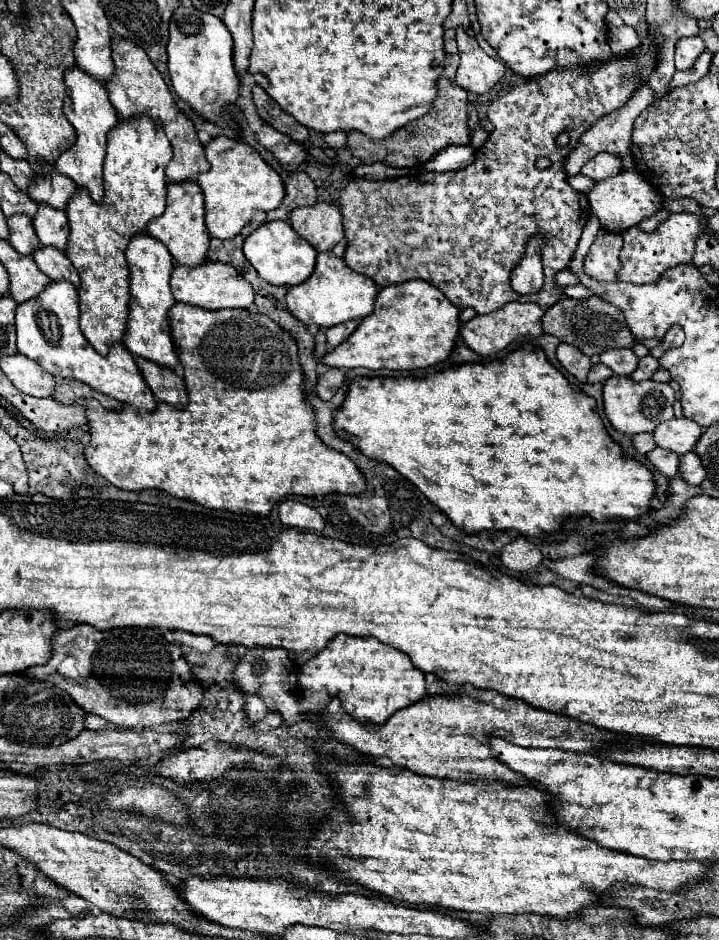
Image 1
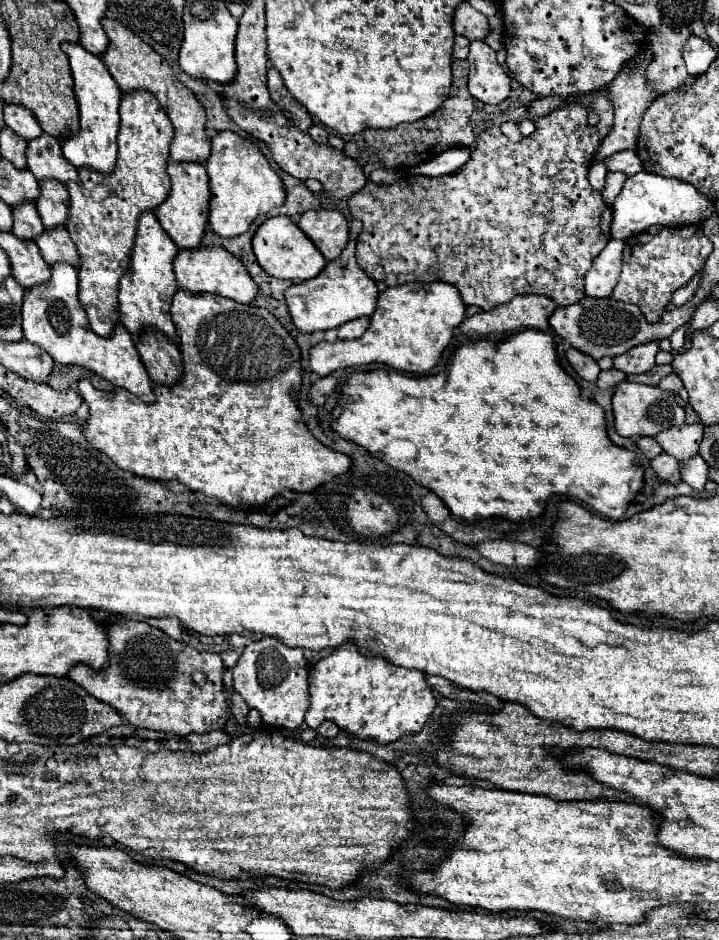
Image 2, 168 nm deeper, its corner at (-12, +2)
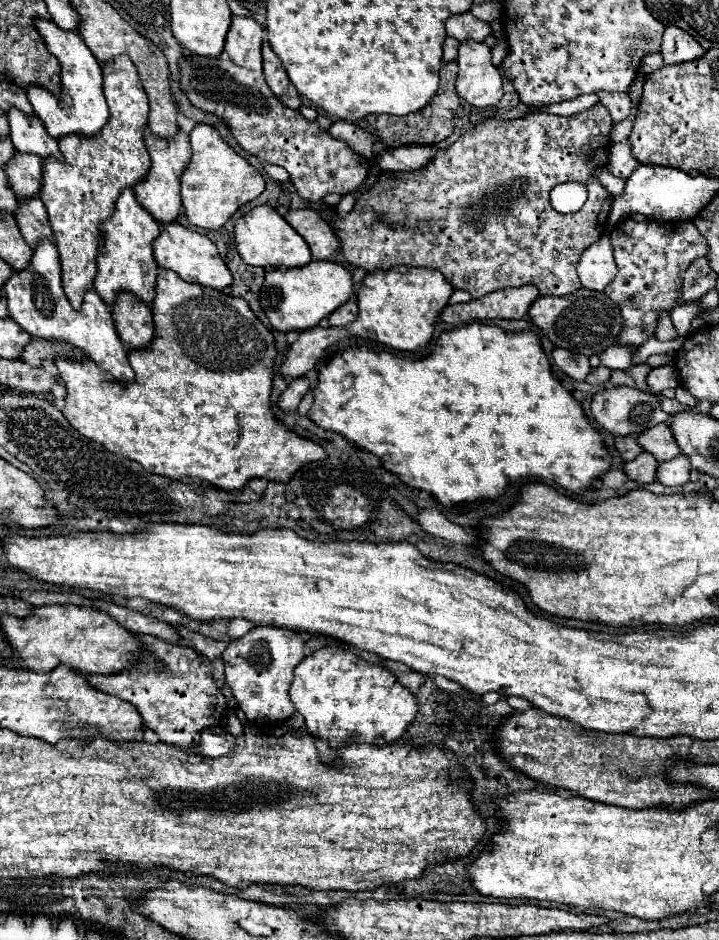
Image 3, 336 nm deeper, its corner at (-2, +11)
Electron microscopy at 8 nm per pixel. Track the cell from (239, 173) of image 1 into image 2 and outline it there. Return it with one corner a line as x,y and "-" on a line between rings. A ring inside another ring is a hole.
219,131
211,139
211,155
205,161
209,173
209,227
221,237
237,237
249,229
257,215
269,213
285,201
285,189
261,151
231,131

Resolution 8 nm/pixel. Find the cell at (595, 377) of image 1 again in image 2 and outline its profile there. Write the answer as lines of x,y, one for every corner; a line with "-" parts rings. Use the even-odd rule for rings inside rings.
609,369
609,371
601,371
599,379
597,379
597,387
607,389
607,387
615,387
617,383
625,381
625,373
617,371
617,369

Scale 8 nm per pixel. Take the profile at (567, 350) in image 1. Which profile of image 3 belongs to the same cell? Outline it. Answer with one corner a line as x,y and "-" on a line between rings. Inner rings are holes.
555,348
555,350
553,350
553,360
555,360
555,364
557,364
565,374
569,374
573,380
579,380
579,382
583,382
585,376
589,374
589,370
591,370
589,358
583,356
583,354
575,354
575,352
571,352
571,350

